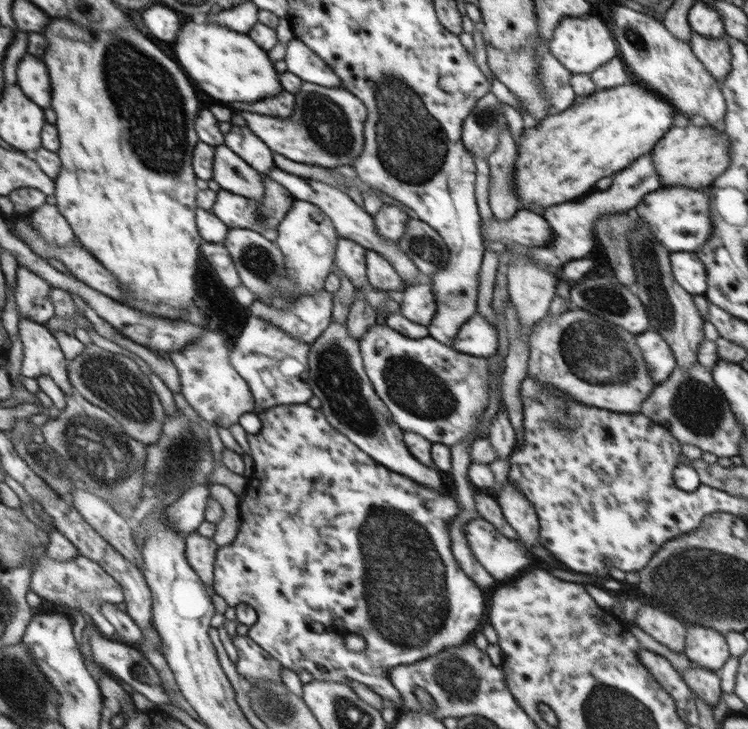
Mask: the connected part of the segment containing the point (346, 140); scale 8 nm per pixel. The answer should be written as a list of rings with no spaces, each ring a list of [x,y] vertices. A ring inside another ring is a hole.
[[[303,82],[294,102],[294,116],[272,118],[258,113],[240,114],[248,128],[258,136],[268,148],[300,164],[322,166],[330,170],[339,166],[352,166],[361,154],[365,120],[368,116],[366,106],[353,93],[344,88],[325,88],[310,82]]]

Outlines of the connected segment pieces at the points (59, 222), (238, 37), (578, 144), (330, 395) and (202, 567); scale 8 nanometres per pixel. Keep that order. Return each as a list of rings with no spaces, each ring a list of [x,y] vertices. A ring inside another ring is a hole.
[[[44,203],[30,212],[30,215],[33,227],[45,238],[45,241],[62,246],[75,240],[71,226],[60,214],[56,205]]]
[[[188,22],[182,26],[178,40],[174,42],[174,54],[188,76],[216,100],[256,102],[282,92],[278,72],[274,70],[268,54],[246,34],[216,24]]]
[[[634,78],[622,86],[598,90],[589,96],[577,96],[574,103],[562,112],[550,112],[537,125],[522,131],[518,144],[518,158],[514,166],[513,190],[516,190],[521,208],[562,204],[586,194],[600,178],[612,176],[629,167],[640,156],[648,154],[653,146],[669,131],[677,112],[674,107],[648,91]]]
[[[331,321],[329,327],[311,344],[308,355],[309,385],[321,400],[327,421],[378,464],[407,476],[418,484],[440,490],[442,481],[438,469],[418,462],[403,441],[403,430],[394,422],[391,412],[378,398],[364,368],[359,340],[354,338],[346,323]]]
[[[198,532],[191,533],[185,540],[187,561],[208,589],[214,585],[213,573],[218,548],[213,539],[205,538]]]

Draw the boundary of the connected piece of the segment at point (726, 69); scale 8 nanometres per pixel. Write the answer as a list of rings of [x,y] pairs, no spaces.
[[[694,30],[690,32],[692,53],[704,65],[704,69],[720,84],[726,80],[726,77],[732,71],[728,38],[730,36],[724,34],[723,37],[718,39],[708,39],[706,36],[698,35]]]

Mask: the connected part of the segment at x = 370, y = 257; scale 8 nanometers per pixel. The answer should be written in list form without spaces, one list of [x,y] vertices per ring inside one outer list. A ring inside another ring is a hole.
[[[367,250],[365,263],[369,286],[384,292],[403,292],[406,289],[404,280],[381,254]]]

